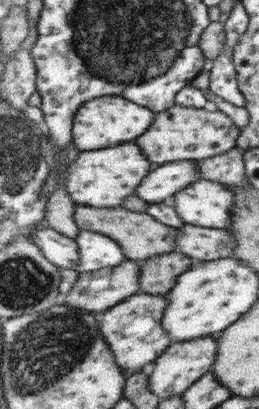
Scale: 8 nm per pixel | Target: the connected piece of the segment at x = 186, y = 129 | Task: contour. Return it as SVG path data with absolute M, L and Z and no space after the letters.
M181 104L173 106L173 110L165 110L157 114L149 132L145 132L137 146L145 150L145 156L155 164L177 162L177 160L198 161L223 154L238 147L238 139L242 129L233 124L233 120L218 110L208 108L185 108Z

